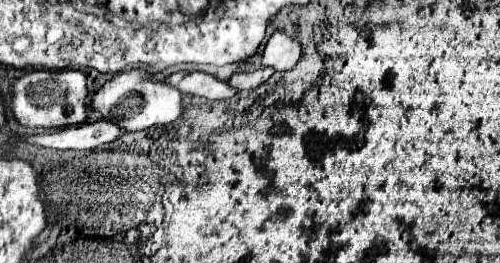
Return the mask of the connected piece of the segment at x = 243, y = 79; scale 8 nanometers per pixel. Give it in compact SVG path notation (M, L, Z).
M257 67L251 73L235 73L229 81L231 81L233 87L237 87L241 91L241 89L253 89L253 87L257 87L259 83L267 81L271 75L273 75L273 69L261 69L261 67Z

